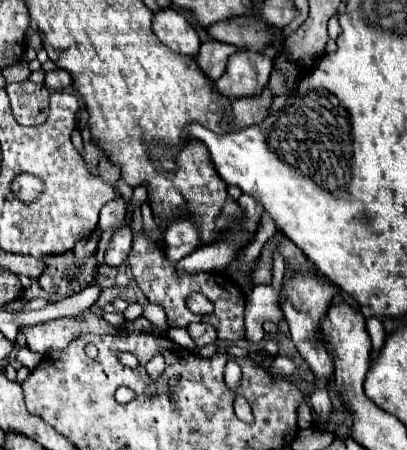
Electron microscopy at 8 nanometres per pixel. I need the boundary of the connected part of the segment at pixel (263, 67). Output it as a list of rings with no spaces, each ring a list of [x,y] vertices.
[[[242,48],[228,60],[226,74],[216,82],[220,94],[228,98],[258,96],[272,74],[272,60],[260,52]]]

